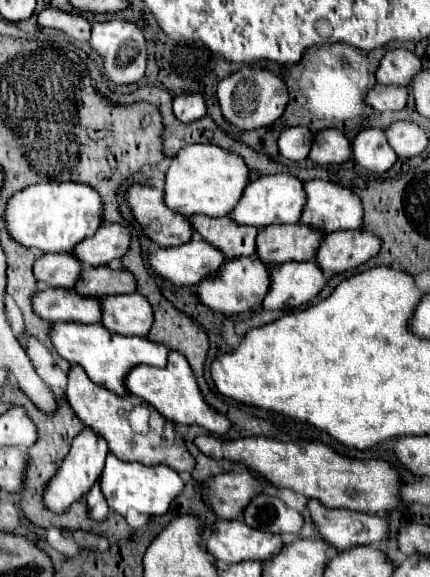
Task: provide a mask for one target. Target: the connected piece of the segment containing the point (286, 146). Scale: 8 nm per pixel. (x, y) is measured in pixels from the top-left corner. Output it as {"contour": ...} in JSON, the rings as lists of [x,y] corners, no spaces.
{"contour":[[[289,127],[281,133],[277,145],[279,153],[289,161],[303,161],[309,155],[313,133],[307,127]]]}

